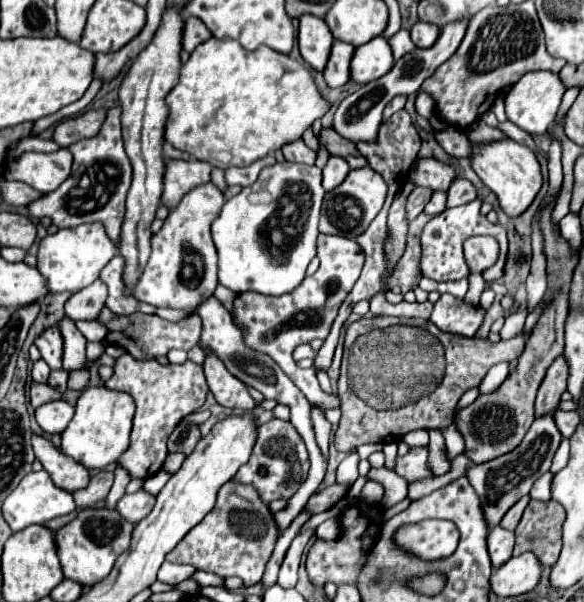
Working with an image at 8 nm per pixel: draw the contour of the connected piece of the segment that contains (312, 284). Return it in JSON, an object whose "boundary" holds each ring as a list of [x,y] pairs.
{"boundary":[[[319,234],[317,240],[317,258],[321,260],[319,270],[313,276],[307,276],[303,284],[291,294],[283,294],[277,298],[261,296],[255,292],[245,292],[235,298],[235,324],[243,330],[245,344],[257,352],[271,356],[281,370],[295,382],[295,386],[307,396],[311,404],[319,404],[323,410],[337,408],[339,398],[335,394],[325,394],[315,378],[315,372],[307,372],[297,366],[293,360],[293,350],[299,344],[311,342],[315,338],[325,340],[331,324],[343,304],[345,296],[351,292],[353,284],[361,274],[361,264],[365,262],[365,254],[355,240],[343,236],[327,236]]]}

